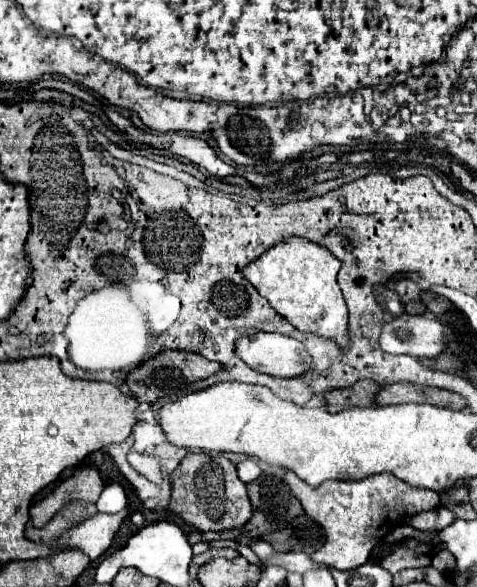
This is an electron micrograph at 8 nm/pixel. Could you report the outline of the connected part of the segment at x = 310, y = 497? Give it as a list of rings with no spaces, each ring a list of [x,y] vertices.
[[[285,471],[285,481],[301,501],[305,513],[325,531],[325,545],[311,559],[331,565],[339,571],[355,569],[367,563],[373,543],[381,541],[405,515],[417,515],[440,505],[440,495],[425,488],[411,487],[391,473],[379,473],[361,481],[327,481],[317,489],[301,481],[295,473]]]

